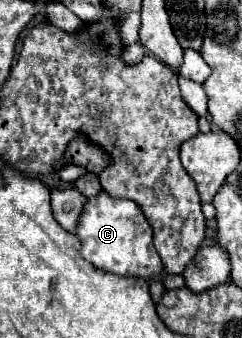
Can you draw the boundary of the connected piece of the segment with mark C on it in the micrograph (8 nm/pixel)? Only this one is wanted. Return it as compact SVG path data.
M100 190L100 194L86 198L74 236L78 240L78 252L84 256L84 260L100 270L144 280L152 280L164 272L164 264L152 242L152 228L142 208L134 200L114 198L106 190Z

